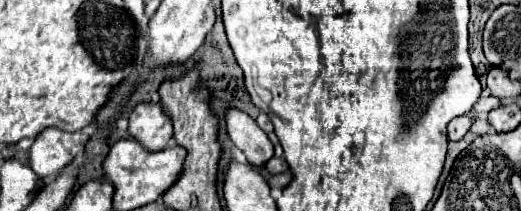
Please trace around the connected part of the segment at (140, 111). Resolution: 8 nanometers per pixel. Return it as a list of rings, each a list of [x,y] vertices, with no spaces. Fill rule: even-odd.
[[[137,104],[129,116],[129,134],[155,152],[173,138],[173,122],[161,104]]]

